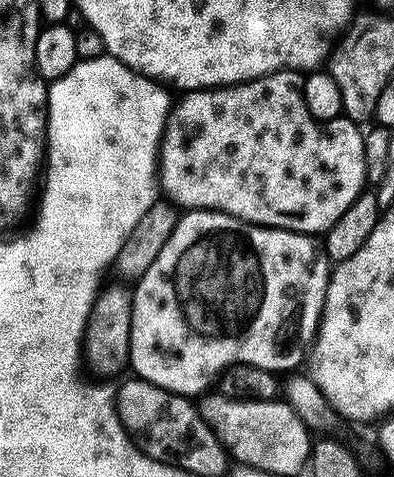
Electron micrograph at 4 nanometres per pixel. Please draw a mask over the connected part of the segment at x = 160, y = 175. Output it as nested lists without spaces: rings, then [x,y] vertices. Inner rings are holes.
[[[295,70],[270,72],[267,76],[258,76],[255,80],[247,80],[244,84],[228,84],[226,86],[204,86],[198,90],[188,91],[174,101],[167,113],[167,126],[163,130],[163,139],[159,141],[157,153],[157,184],[172,205],[183,210],[210,210],[224,212],[243,220],[246,224],[260,224],[263,228],[283,228],[286,232],[304,234],[326,233],[328,228],[349,210],[349,206],[364,191],[367,184],[365,174],[364,133],[354,120],[340,118],[338,120],[315,120],[305,106],[303,97],[303,76]]]

